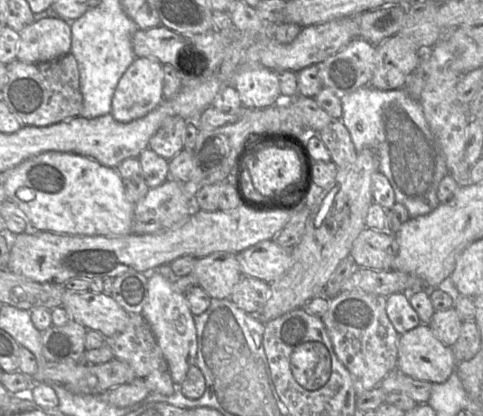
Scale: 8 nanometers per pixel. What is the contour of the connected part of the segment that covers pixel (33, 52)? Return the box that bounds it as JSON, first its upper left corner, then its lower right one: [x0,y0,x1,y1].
[17,18,71,63]

